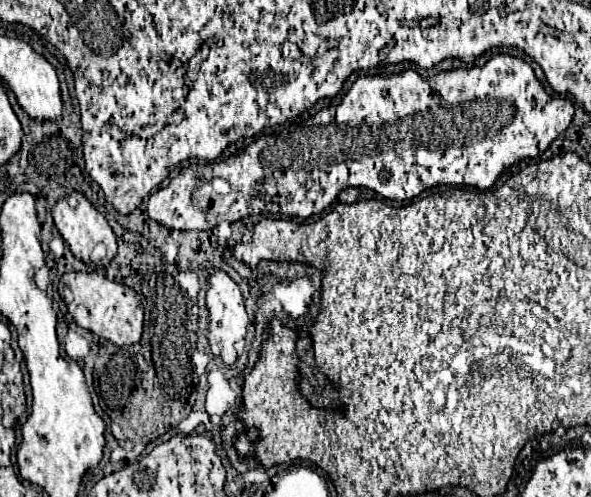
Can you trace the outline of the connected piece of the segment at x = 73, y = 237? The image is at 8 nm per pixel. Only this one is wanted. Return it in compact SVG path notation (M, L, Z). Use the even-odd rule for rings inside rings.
M73 191L71 195L65 195L63 199L59 199L57 205L53 207L53 213L51 213L51 215L53 215L53 219L55 219L55 227L59 229L59 233L63 235L63 239L67 241L69 249L73 251L73 255L75 255L77 259L81 259L83 263L87 263L87 261L89 261L89 255L91 255L91 251L93 251L93 247L95 247L97 243L103 243L103 245L107 247L107 259L113 259L113 255L115 255L115 251L117 251L117 241L115 241L113 229L109 227L107 219L87 201L87 197L85 197L83 193ZM69 197L75 197L75 199L77 199L77 205L75 205L75 207L69 205Z

